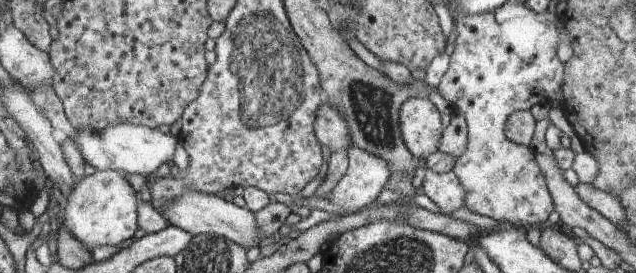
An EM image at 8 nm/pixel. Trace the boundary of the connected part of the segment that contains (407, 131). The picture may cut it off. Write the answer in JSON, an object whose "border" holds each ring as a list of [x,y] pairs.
{"border":[[[416,95],[402,103],[402,138],[415,159],[439,151],[441,129],[441,115],[428,97]]]}

